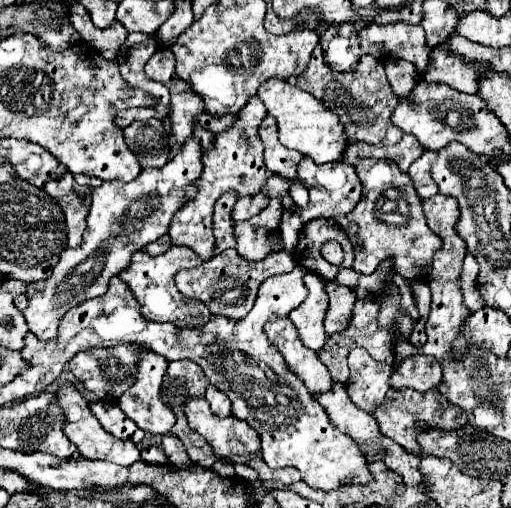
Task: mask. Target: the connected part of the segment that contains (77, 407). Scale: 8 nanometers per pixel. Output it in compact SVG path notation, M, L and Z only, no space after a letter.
M62 383L60 385L60 389L56 391L56 403L60 403L60 409L64 411L64 419L66 419L64 433L78 447L82 457L100 459L100 461L112 461L112 463L118 463L122 467L128 467L128 465L132 465L134 461L140 459L140 451L136 449L136 445L132 441L122 441L122 439L110 435L108 431L104 431L104 427L92 415L88 403L84 403L84 397L80 395L80 391L72 383Z

